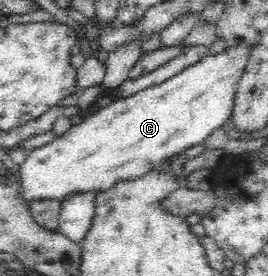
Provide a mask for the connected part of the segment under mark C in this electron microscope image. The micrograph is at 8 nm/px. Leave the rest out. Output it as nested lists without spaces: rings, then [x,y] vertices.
[[[237,45],[227,47],[220,54],[206,56],[159,85],[148,87],[131,97],[113,100],[53,141],[30,151],[19,168],[23,202],[31,203],[36,200],[63,202],[71,195],[82,192],[93,192],[97,195],[113,188],[119,181],[143,177],[171,155],[203,144],[215,129],[222,127],[232,116],[238,79],[243,74],[250,49],[248,45]]]

